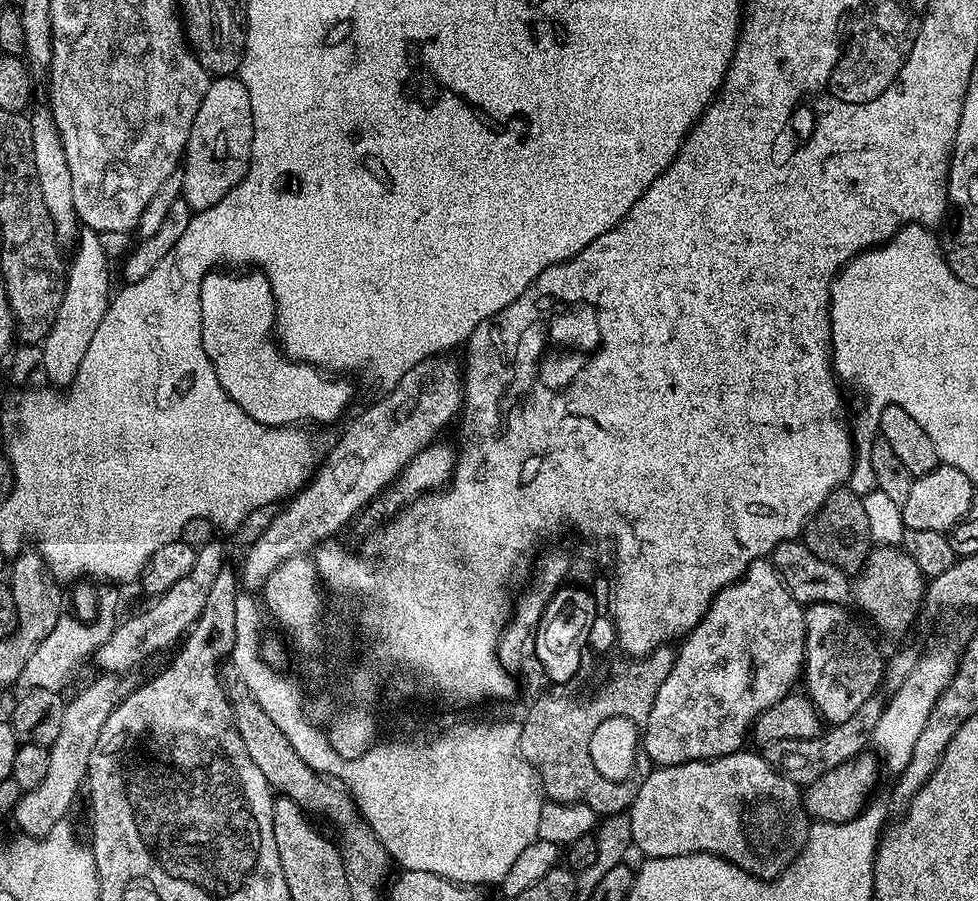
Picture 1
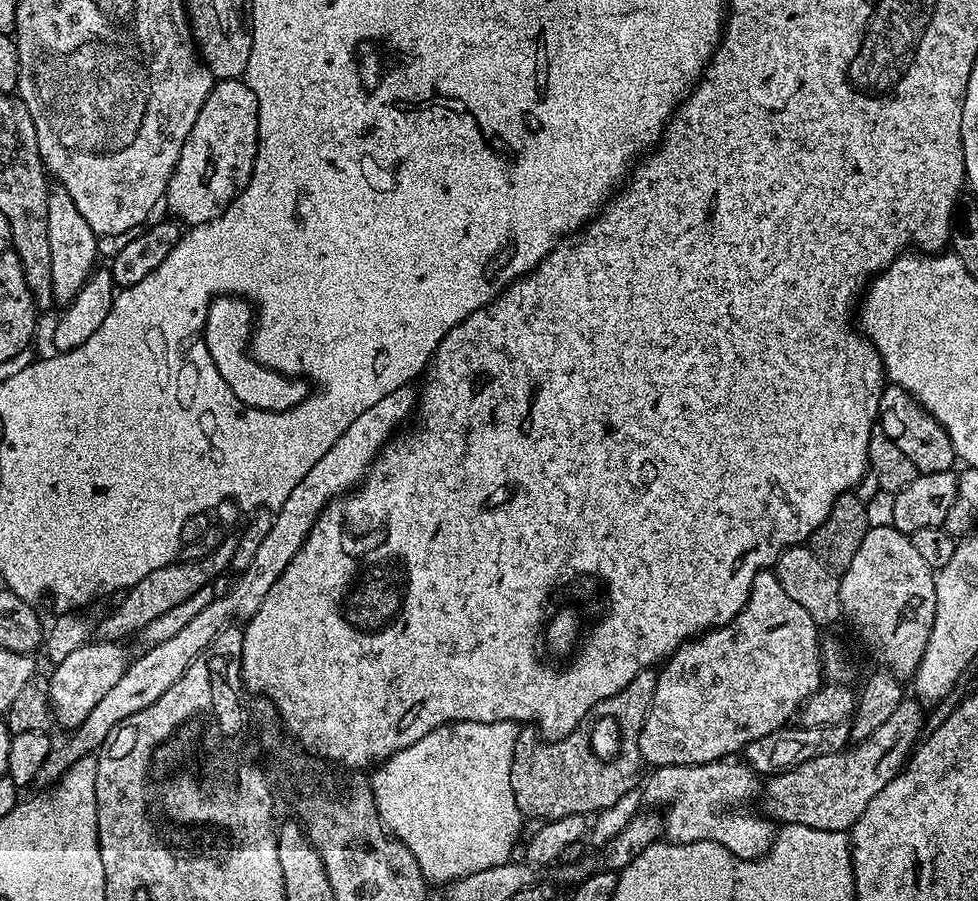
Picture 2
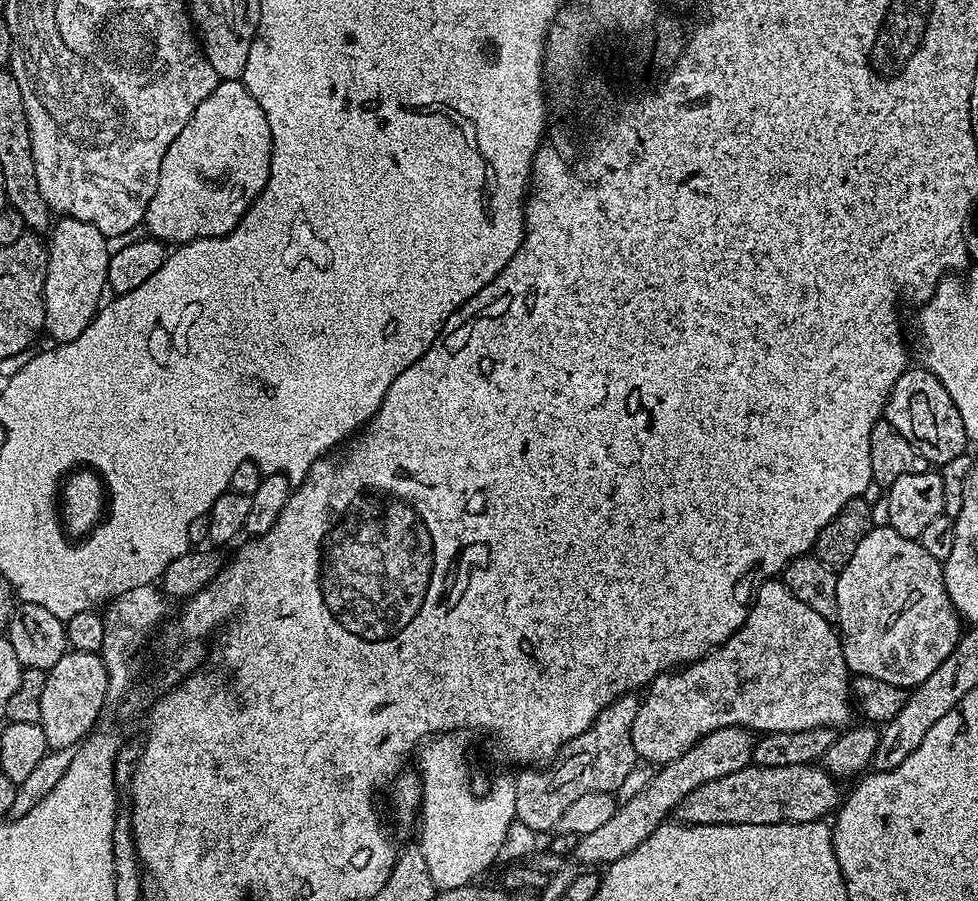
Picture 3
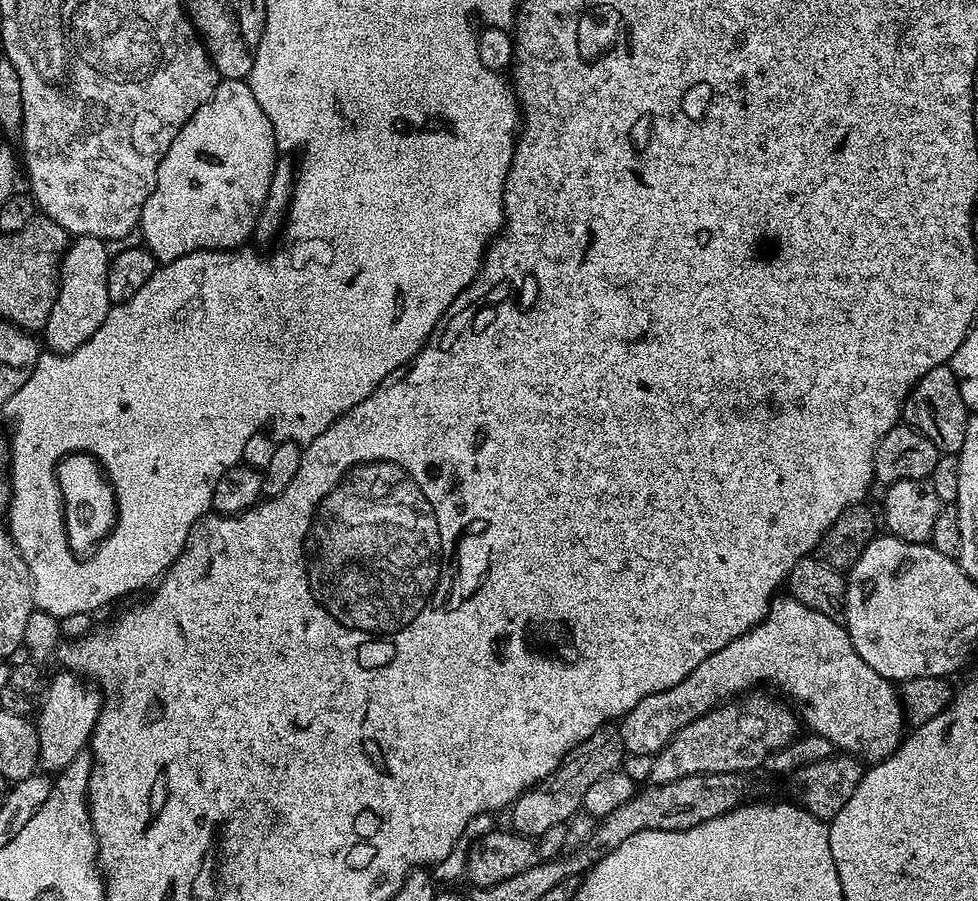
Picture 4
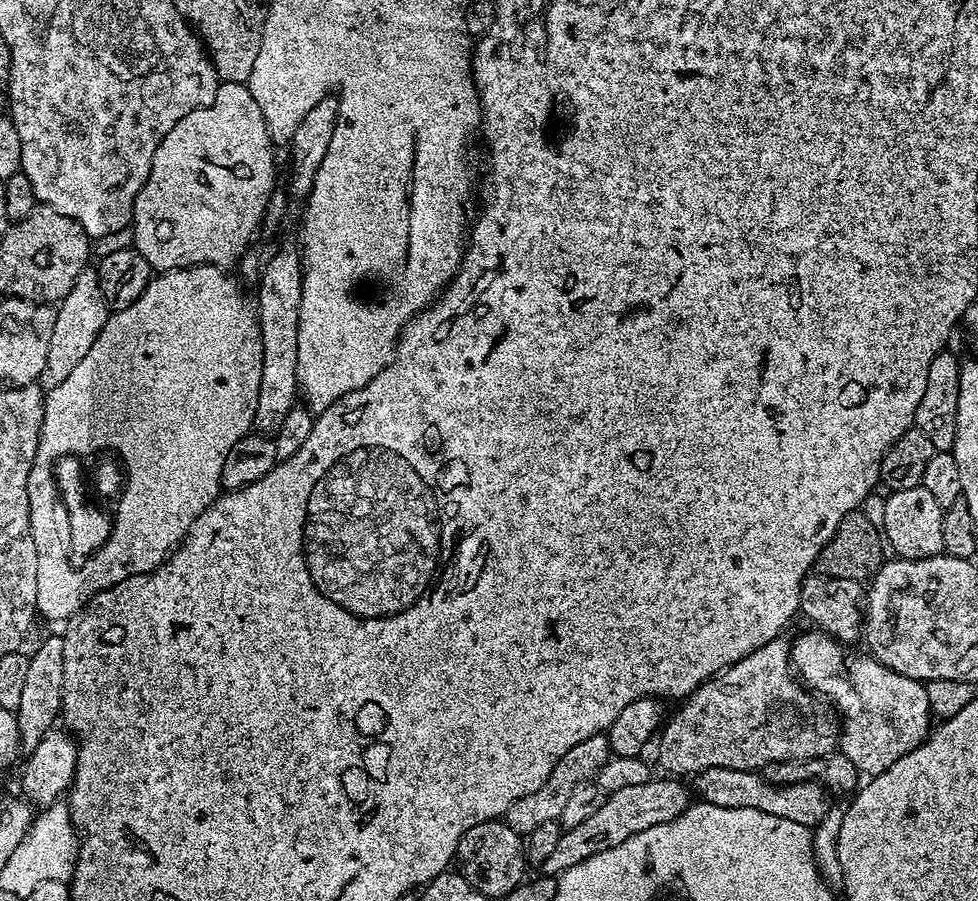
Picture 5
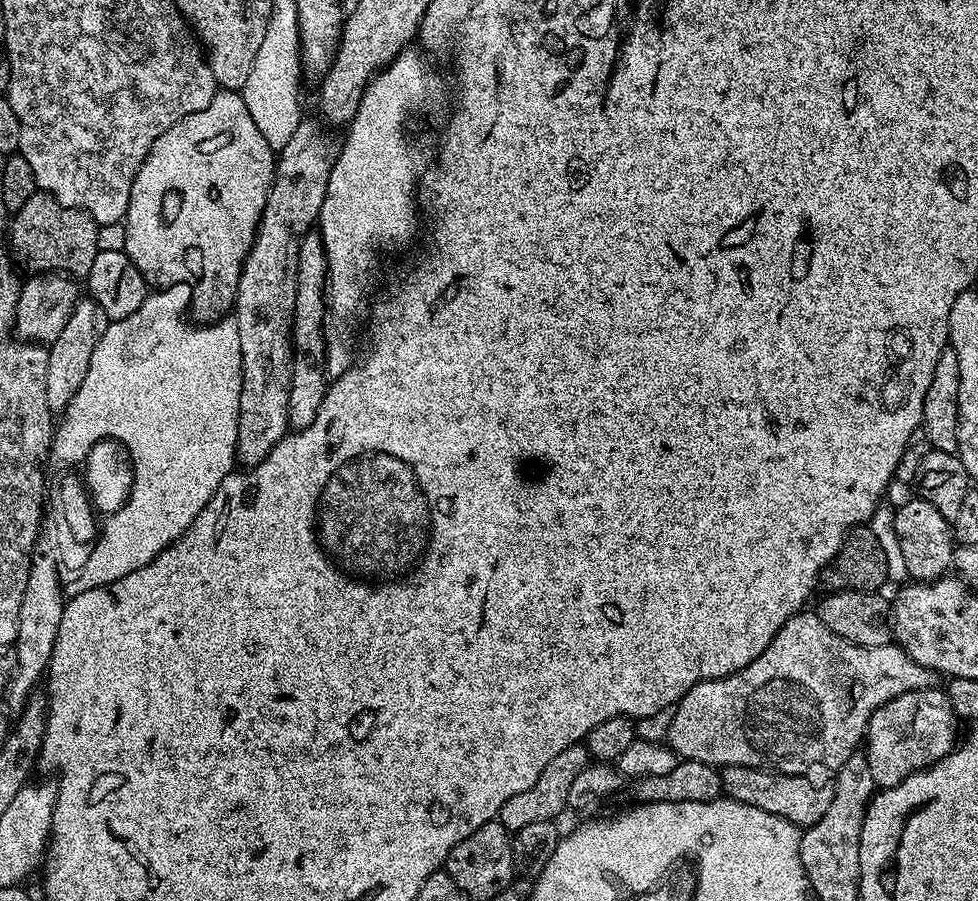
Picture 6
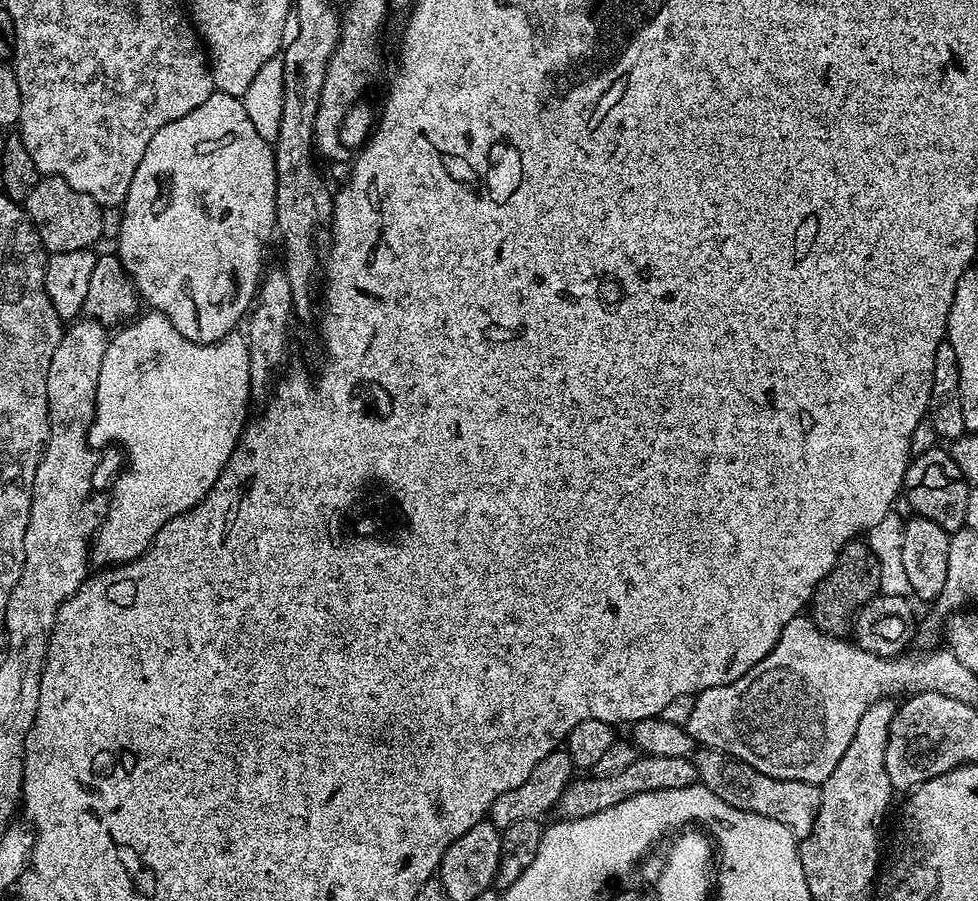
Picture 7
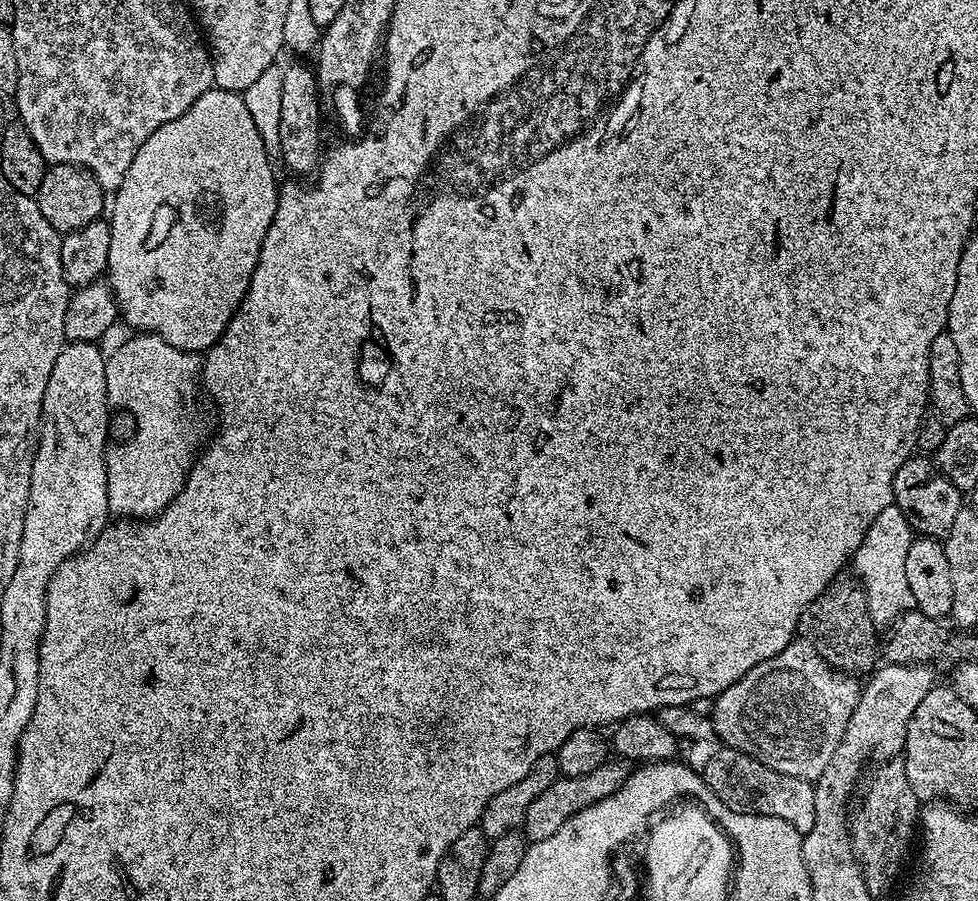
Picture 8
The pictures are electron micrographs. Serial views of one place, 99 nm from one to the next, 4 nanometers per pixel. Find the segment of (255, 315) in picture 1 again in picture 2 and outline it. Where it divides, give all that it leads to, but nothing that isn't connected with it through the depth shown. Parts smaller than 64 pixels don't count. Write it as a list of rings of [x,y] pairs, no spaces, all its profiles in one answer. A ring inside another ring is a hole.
[[[217,296],[208,306],[204,319],[204,345],[226,386],[230,386],[233,396],[237,396],[247,408],[257,408],[263,412],[284,412],[302,403],[310,391],[303,379],[284,376],[260,363],[250,351],[250,341],[254,336],[254,308],[243,296]]]

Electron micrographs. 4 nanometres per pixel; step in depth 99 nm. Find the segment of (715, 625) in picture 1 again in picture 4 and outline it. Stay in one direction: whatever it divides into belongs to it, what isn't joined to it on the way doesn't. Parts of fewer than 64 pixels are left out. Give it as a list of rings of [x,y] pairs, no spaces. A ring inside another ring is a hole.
[[[780,594],[768,606],[768,614],[749,632],[734,638],[730,646],[722,646],[710,658],[698,662],[694,670],[678,686],[670,686],[670,690],[662,690],[658,694],[644,696],[638,706],[634,706],[619,721],[620,737],[624,743],[625,753],[651,758],[664,747],[692,720],[702,718],[711,708],[719,708],[721,704],[733,698],[743,697],[751,693],[755,684],[773,684],[781,688],[790,701],[797,717],[802,721],[809,733],[826,738],[833,749],[869,765],[882,762],[900,747],[900,741],[906,735],[906,717],[904,705],[893,681],[882,678],[866,662],[859,657],[845,625],[835,615],[818,610],[810,610],[802,606],[794,597]]]

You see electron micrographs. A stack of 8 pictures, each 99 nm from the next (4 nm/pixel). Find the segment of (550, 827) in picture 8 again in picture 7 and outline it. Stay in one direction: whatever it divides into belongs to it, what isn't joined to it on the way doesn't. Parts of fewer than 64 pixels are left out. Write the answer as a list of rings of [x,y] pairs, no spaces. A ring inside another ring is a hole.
[[[639,755],[630,766],[624,767],[618,774],[584,774],[581,778],[573,778],[562,790],[559,802],[554,805],[555,811],[566,820],[590,818],[590,814],[602,814],[602,810],[610,810],[610,806],[618,806],[618,802],[626,802],[626,798],[634,798],[634,794],[648,793],[650,790],[682,789],[684,786],[697,783],[696,763],[691,757],[666,758],[665,755]]]

